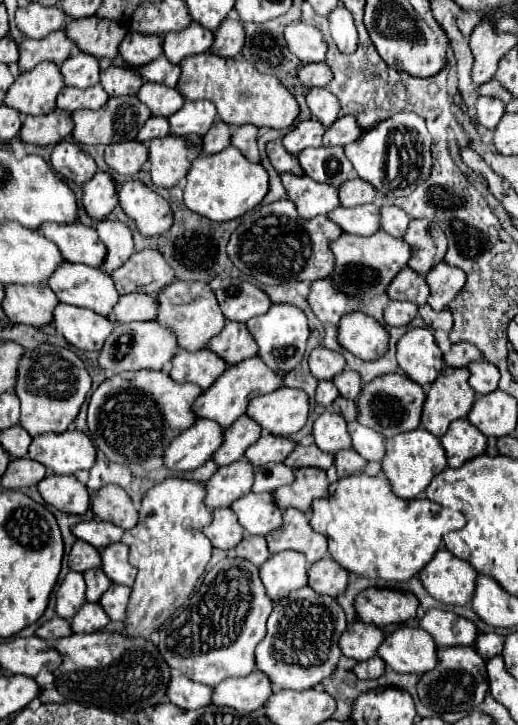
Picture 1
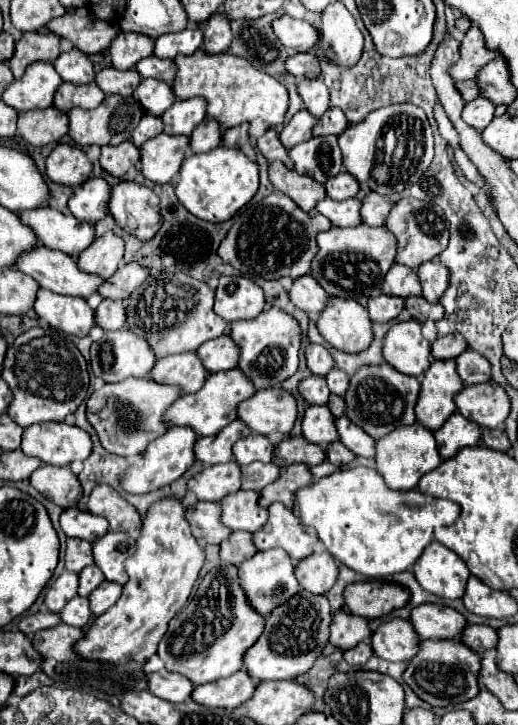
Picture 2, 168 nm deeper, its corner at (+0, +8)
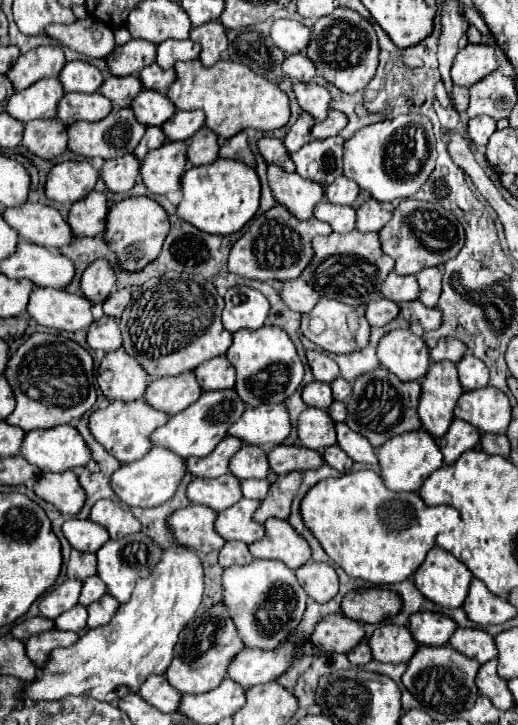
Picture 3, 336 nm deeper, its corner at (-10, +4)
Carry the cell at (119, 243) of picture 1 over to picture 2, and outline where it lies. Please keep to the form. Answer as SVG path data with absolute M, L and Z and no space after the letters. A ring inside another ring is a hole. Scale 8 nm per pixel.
M112 232L96 238L92 246L88 246L78 256L78 268L86 274L96 274L100 278L110 278L124 256L124 242Z

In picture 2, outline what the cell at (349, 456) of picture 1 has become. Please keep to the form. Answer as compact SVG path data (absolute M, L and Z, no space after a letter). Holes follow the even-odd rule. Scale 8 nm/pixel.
M336 440L336 442L330 442L330 444L328 444L328 448L326 448L326 458L328 458L328 462L332 462L334 466L346 466L346 464L350 464L350 462L354 460L354 454L352 454L340 440Z

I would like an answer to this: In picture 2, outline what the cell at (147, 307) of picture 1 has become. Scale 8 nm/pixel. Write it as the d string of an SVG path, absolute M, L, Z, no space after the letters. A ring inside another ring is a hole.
M102 300L94 316L96 316L96 326L104 330L120 330L126 324L126 312L120 300Z

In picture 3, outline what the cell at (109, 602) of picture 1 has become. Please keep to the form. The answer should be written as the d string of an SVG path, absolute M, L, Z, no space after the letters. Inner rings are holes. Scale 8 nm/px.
M106 594L98 602L90 604L88 606L88 628L108 624L110 618L114 616L114 612L118 610L118 606L120 606L120 602L112 594Z

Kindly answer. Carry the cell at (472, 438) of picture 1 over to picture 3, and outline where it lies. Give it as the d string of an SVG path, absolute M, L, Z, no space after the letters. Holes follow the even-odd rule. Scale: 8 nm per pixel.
M456 418L452 422L452 426L448 428L446 436L442 436L438 440L442 454L444 454L444 464L456 462L460 458L460 454L464 454L468 450L478 450L480 438L482 438L482 432L478 428Z

